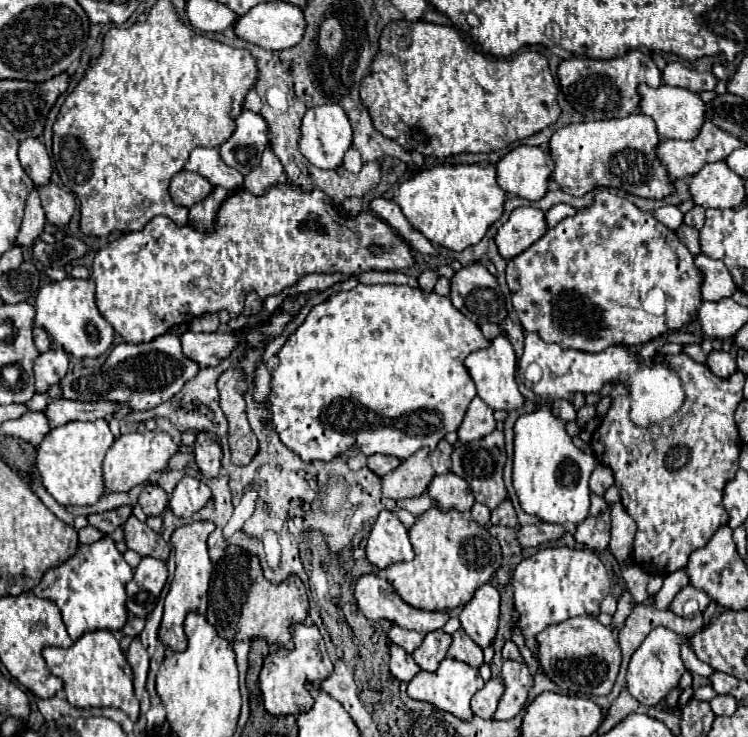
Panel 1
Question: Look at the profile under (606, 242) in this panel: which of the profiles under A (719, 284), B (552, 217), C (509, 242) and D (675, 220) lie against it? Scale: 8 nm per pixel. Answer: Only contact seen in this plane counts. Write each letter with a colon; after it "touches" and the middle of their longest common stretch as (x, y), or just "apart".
A: touches (701, 277)
B: touches (563, 219)
C: touches (529, 245)
D: touches (661, 222)

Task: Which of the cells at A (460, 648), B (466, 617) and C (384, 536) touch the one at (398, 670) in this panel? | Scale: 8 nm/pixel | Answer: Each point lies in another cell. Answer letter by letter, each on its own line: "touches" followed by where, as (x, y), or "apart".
A: apart
B: apart
C: apart

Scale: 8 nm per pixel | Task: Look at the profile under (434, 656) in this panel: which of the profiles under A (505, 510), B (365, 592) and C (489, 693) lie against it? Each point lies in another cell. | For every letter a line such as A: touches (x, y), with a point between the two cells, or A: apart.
A: apart
B: touches (433, 630)
C: apart

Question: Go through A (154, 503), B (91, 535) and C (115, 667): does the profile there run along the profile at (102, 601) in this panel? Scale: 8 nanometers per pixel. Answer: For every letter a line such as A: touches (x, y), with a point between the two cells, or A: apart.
A: apart
B: touches (93, 542)
C: touches (97, 630)

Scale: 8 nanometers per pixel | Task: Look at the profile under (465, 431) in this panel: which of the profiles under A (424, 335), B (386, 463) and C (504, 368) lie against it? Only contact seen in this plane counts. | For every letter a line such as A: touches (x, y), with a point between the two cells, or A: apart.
A: touches (465, 412)
B: apart
C: touches (484, 402)

